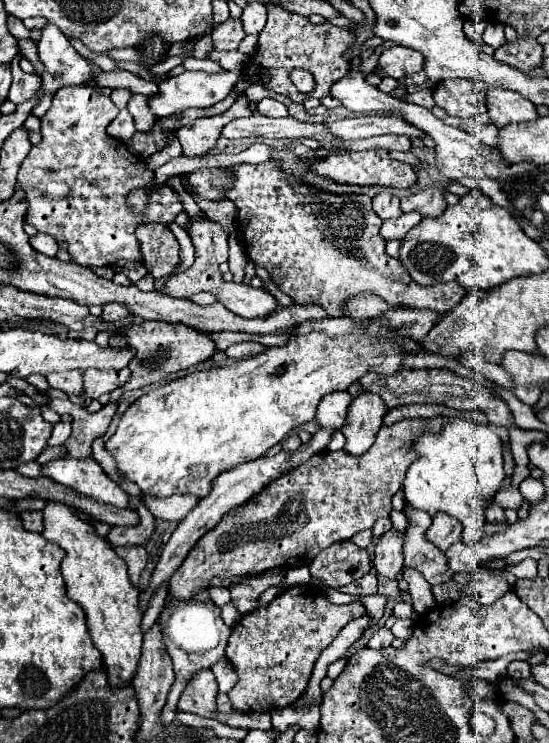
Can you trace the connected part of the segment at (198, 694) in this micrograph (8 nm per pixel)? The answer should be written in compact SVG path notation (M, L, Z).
M212 670L198 672L182 692L178 708L182 712L192 712L202 718L214 718L216 694L218 694L218 684Z

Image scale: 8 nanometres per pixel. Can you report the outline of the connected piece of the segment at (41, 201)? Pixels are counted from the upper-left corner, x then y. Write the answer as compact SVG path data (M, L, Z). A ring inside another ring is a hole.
M66 86L60 88L54 98L50 110L44 114L42 122L42 140L40 144L32 146L30 154L24 158L22 168L18 172L18 186L26 190L26 204L28 214L26 222L38 228L38 232L50 234L58 242L68 244L68 252L72 262L88 268L96 266L112 266L114 260L142 260L140 244L134 236L134 230L142 222L160 222L170 224L174 222L176 214L182 212L182 204L178 194L170 186L162 186L152 190L148 200L148 214L134 216L126 204L126 194L134 188L148 188L154 182L154 172L146 168L144 160L130 154L122 140L112 138L106 132L106 126L118 116L118 108L112 104L108 96L88 86Z

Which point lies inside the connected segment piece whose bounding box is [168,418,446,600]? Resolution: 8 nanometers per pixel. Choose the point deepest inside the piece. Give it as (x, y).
(329, 498)

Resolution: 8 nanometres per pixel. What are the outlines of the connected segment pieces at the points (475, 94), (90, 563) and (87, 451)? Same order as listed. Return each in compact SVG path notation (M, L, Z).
M444 80L434 88L434 100L450 116L472 118L488 112L486 84L476 80Z
M48 502L42 512L44 512L44 538L66 550L66 556L62 560L62 576L66 580L68 598L78 602L86 612L90 634L92 634L94 646L102 652L110 686L124 688L136 676L138 662L140 662L140 656L142 656L142 628L140 628L140 622L142 622L144 614L142 614L140 602L138 602L140 590L136 586L132 586L132 582L128 580L126 562L120 556L116 556L114 548L104 538L100 538L96 534L92 524L88 524L88 522L80 520L78 516L74 516L72 508L68 508L66 504L60 504L60 502Z
M58 398L48 404L56 412L68 412L72 416L72 434L68 440L62 444L66 448L66 458L90 458L92 456L92 442L98 436L104 436L116 410L118 410L118 400L106 404L100 412L92 414L84 410L78 404L72 404L68 398Z

